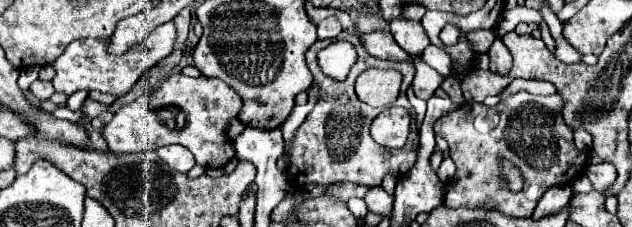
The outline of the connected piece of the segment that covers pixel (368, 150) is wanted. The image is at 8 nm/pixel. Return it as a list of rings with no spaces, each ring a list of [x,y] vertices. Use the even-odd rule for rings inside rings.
[[[339,33],[337,39],[333,41],[349,41],[355,45],[359,61],[353,65],[349,77],[341,83],[329,79],[317,65],[317,51],[323,49],[325,45],[329,45],[327,39],[317,41],[313,47],[309,47],[307,51],[307,67],[313,73],[313,85],[319,87],[319,97],[315,107],[311,109],[311,113],[305,117],[305,121],[301,123],[301,127],[295,131],[291,149],[289,149],[289,167],[287,167],[287,177],[293,189],[303,189],[307,185],[331,185],[337,181],[353,181],[357,185],[367,185],[367,187],[375,187],[383,183],[385,175],[393,175],[393,177],[403,177],[413,165],[415,165],[415,151],[411,149],[411,141],[417,137],[417,127],[415,113],[406,97],[406,90],[413,81],[415,75],[415,67],[413,63],[407,61],[383,61],[377,59],[373,55],[369,55],[363,49],[363,41],[359,37],[359,33]],[[367,67],[393,67],[397,71],[403,73],[403,85],[401,85],[401,95],[395,101],[395,105],[403,105],[408,110],[412,118],[412,127],[407,139],[407,143],[401,149],[387,149],[377,145],[371,135],[369,135],[369,125],[373,123],[373,117],[379,115],[381,109],[373,109],[367,103],[359,101],[355,95],[355,77],[367,69]]]

